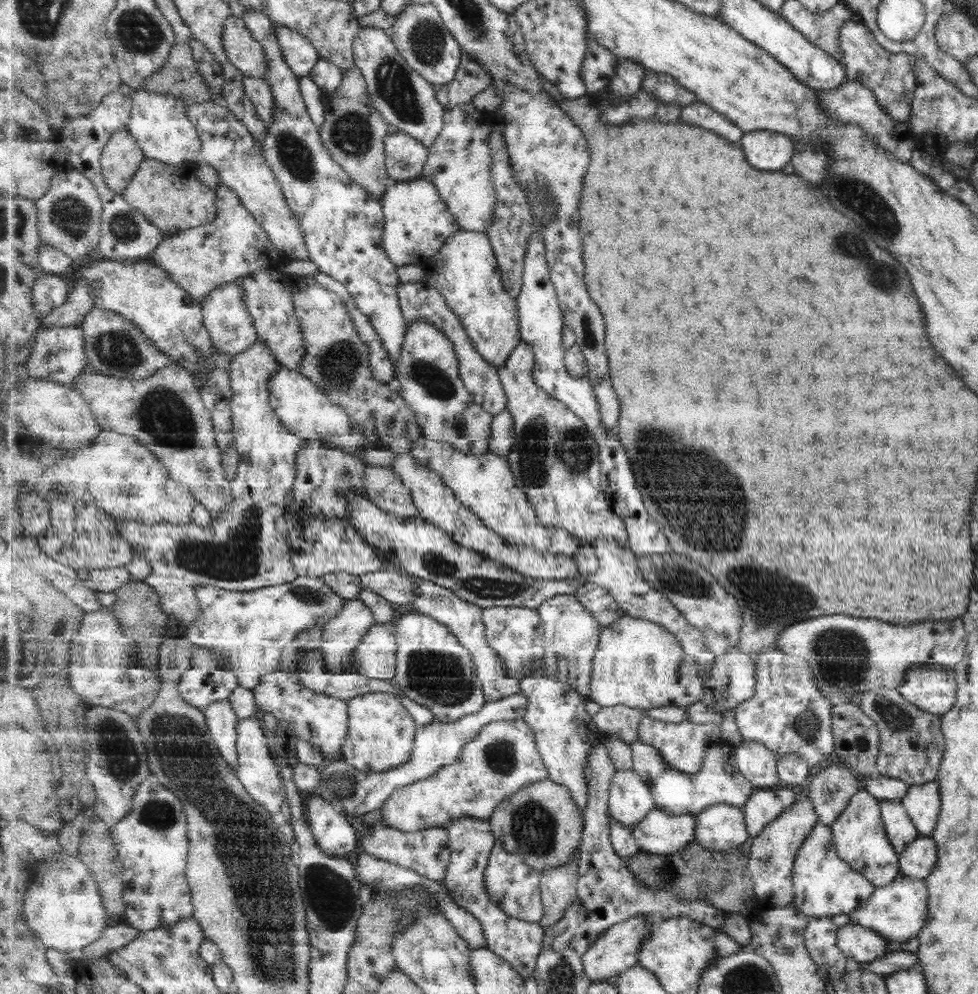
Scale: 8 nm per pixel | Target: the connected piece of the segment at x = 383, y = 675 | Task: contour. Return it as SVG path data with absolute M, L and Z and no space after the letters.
M376 623L368 631L368 634L361 641L361 645L354 654L354 659L359 663L358 672L378 680L390 681L396 678L398 646L395 624Z

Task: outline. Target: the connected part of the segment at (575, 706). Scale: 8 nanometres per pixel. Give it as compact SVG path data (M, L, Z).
M547 676L525 677L521 680L521 692L529 699L528 712L524 719L535 730L544 764L548 767L549 779L569 787L575 802L585 812L589 802L589 787L586 770L589 767L589 750L604 733L587 714L585 704L588 698L577 693L569 683L560 682Z

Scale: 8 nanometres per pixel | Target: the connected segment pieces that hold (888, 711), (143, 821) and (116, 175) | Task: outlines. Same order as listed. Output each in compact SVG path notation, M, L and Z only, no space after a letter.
M868 689L857 693L855 699L865 716L875 723L879 735L879 754L875 768L878 774L903 781L908 785L931 782L937 778L944 750L940 717L919 710L907 702L895 689Z
M151 773L147 780L144 780L138 788L136 797L134 798L133 808L129 811L129 814L118 822L112 829L112 835L114 843L120 857L123 861L124 873L122 881L124 882L124 900L128 904L128 909L125 909L125 923L137 928L140 931L155 930L159 928L170 927L176 925L177 922L183 921L184 918L191 917L194 914L194 905L192 902L192 890L188 883L188 858L190 851L189 829L188 829L188 814L185 812L184 802L168 787L163 786L156 776Z
M125 128L115 132L103 150L101 164L111 190L123 195L146 159L137 139Z

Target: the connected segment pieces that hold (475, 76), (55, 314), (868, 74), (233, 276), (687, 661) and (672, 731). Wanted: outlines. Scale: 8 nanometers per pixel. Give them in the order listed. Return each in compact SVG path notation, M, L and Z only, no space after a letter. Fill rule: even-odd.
M468 52L462 53L460 69L455 80L448 85L437 86L436 93L439 102L445 109L471 103L480 92L493 85L493 77Z
M79 279L74 284L72 292L69 293L68 301L46 316L41 327L75 327L82 323L85 315L89 314L96 304L96 298L89 290L89 284L85 280Z
M845 21L839 30L841 57L838 62L844 67L844 74L853 82L860 82L874 94L878 105L895 122L908 122L910 102L915 88L912 64L915 57L907 53L893 53L881 48L869 29L863 23Z
M221 183L215 191L215 222L165 237L151 258L151 262L165 270L172 276L173 281L181 284L185 291L201 303L209 294L224 285L240 283L252 273L274 268L282 255L282 252L273 246L268 231L245 209L237 191Z
M626 614L601 630L600 649L594 659L590 699L601 707L627 705L636 709L650 709L689 706L703 700L706 689L704 680L696 659L683 651L675 634L648 619L633 618Z
M644 718L638 729L638 734L641 742L649 743L661 750L665 763L689 774L701 771L708 749L724 742L719 735L719 724L697 724L689 720L683 721L679 726L677 723L665 723L656 719Z

